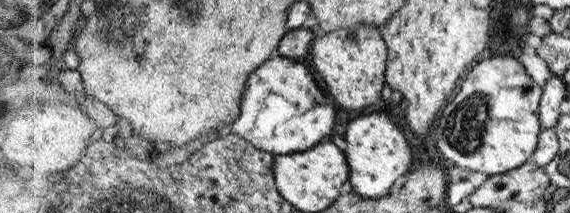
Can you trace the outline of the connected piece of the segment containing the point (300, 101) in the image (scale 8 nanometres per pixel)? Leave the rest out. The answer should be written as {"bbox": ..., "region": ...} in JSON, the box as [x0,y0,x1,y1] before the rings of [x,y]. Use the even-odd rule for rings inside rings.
{"bbox":[230,55,335,154],"region":[[[276,55],[269,64],[258,68],[245,88],[241,116],[230,129],[244,137],[257,148],[277,154],[293,154],[315,147],[333,130],[335,124],[335,102],[325,96],[313,74],[302,63]]]}

